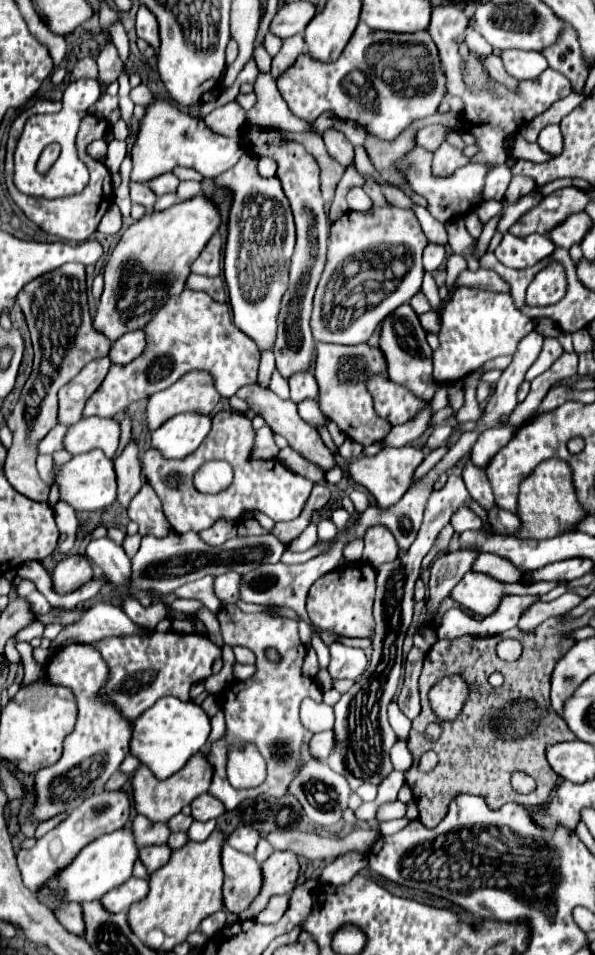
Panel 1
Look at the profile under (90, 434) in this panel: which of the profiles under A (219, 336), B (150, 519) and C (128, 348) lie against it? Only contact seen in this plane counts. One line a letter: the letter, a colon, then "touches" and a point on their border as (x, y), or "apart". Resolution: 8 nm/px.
A: touches (99, 415)
B: apart
C: apart

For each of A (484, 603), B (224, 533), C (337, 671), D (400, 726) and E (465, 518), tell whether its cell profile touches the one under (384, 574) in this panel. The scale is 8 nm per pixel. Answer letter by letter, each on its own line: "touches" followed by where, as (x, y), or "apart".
A: apart
B: apart
C: touches (365, 668)
D: touches (389, 720)
E: touches (470, 510)

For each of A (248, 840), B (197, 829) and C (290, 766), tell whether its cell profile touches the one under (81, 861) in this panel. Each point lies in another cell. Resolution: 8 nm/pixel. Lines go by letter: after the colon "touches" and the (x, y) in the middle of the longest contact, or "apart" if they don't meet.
A: apart
B: apart
C: apart

